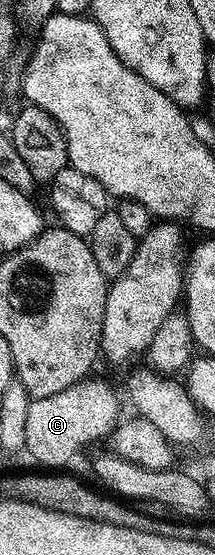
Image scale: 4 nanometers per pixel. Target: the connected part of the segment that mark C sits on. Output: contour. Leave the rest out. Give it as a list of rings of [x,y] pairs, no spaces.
[[[91,379],[78,380],[73,386],[61,390],[61,394],[53,394],[49,398],[37,398],[30,401],[25,423],[25,452],[28,452],[39,463],[36,465],[47,470],[62,469],[67,466],[63,464],[69,463],[86,444],[91,444],[94,440],[101,439],[102,436],[103,439],[110,437],[111,433],[115,431],[115,426],[121,419],[121,413],[119,413],[120,393],[118,396],[103,380]]]

